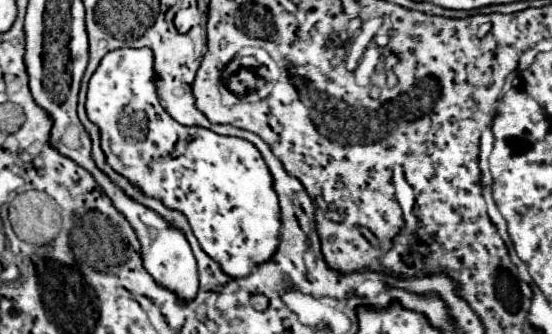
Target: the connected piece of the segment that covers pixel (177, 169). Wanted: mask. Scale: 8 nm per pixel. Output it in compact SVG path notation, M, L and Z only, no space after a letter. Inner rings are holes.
M148 47L142 49L116 49L104 55L98 69L90 77L86 95L86 115L100 129L100 147L106 155L106 163L120 175L124 175L144 195L160 199L168 209L184 213L194 237L202 251L214 259L220 269L236 279L246 277L260 263L266 263L280 245L280 205L272 187L272 173L264 163L260 151L238 137L222 137L210 129L184 127L176 123L162 107L154 87L154 57ZM124 109L144 113L146 135L134 137L134 125L124 119Z

